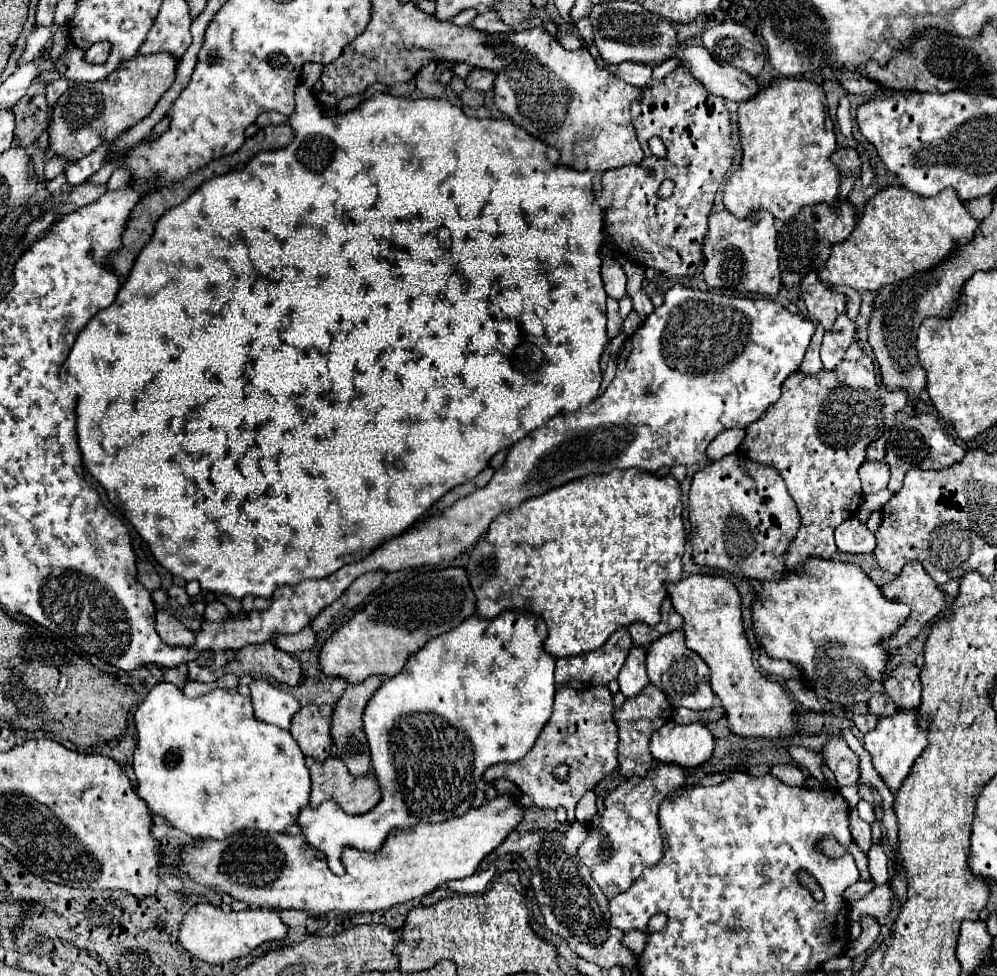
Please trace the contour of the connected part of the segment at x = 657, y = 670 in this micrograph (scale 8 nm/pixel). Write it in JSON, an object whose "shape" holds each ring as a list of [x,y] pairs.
{"shape":[[[673,631],[657,639],[647,651],[647,675],[653,685],[657,685],[673,707],[687,707],[695,711],[707,711],[715,707],[715,695],[709,685],[709,667],[693,651],[685,647],[683,631]]]}

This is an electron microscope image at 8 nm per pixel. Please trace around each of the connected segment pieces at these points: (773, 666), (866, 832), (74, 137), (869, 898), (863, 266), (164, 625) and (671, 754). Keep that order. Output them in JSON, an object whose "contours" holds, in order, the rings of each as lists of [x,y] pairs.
{"contours":[[[[761,653],[759,655],[759,665],[765,673],[769,675],[775,675],[775,677],[783,677],[783,679],[799,679],[801,673],[795,665],[791,665],[789,661],[777,661],[777,659],[771,659],[767,653]]],[[[855,807],[851,809],[849,829],[851,829],[853,843],[867,855],[867,851],[869,851],[869,847],[871,847],[871,825],[859,817],[859,813],[857,813]]],[[[167,53],[137,55],[121,61],[119,67],[105,79],[95,83],[73,83],[53,107],[53,119],[49,123],[49,149],[65,161],[79,161],[95,151],[101,141],[113,143],[121,133],[145,119],[161,95],[175,81],[177,59]]],[[[889,885],[875,887],[871,893],[867,893],[863,899],[849,905],[851,907],[851,921],[859,921],[863,915],[873,915],[881,925],[885,923],[885,917],[891,909],[891,889]]],[[[887,187],[867,203],[851,237],[831,247],[831,257],[825,265],[827,273],[819,273],[819,279],[827,285],[847,285],[855,291],[879,291],[885,285],[933,269],[959,245],[969,243],[977,227],[979,221],[969,215],[953,189],[943,189],[935,197],[921,197],[903,187]]],[[[159,609],[155,613],[155,627],[159,637],[169,645],[193,645],[195,635],[191,629],[187,629],[175,615],[167,613],[165,609]]],[[[665,723],[651,737],[651,755],[659,763],[675,763],[691,769],[711,759],[715,737],[703,723]]]]}

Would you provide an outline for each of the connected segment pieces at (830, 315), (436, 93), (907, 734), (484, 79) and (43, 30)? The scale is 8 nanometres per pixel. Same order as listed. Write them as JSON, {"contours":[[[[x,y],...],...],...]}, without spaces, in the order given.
{"contours":[[[[821,281],[809,289],[801,288],[801,297],[809,311],[809,317],[829,331],[835,319],[845,311],[847,297],[843,293],[835,293]]],[[[432,60],[429,65],[423,65],[419,69],[419,73],[415,75],[415,81],[417,81],[417,89],[421,89],[425,95],[429,97],[441,97],[443,91],[445,91],[445,85],[437,83],[434,79],[434,69],[436,69],[438,62]]],[[[897,711],[893,717],[881,717],[879,725],[863,737],[863,747],[871,753],[877,773],[893,793],[901,787],[915,759],[927,747],[927,723],[915,723],[915,719],[917,711]]],[[[473,69],[467,79],[465,79],[465,85],[471,87],[471,89],[479,89],[479,91],[489,91],[493,87],[493,75],[489,71],[483,71],[483,69]]],[[[33,27],[31,35],[27,37],[27,47],[25,47],[25,53],[23,53],[19,65],[27,63],[27,61],[33,61],[35,57],[39,57],[39,51],[47,45],[49,37],[51,37],[51,29],[49,27]]]]}

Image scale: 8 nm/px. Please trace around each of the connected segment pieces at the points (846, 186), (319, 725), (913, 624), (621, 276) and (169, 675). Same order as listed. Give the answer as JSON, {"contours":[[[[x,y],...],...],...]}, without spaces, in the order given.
{"contours":[[[[837,149],[831,155],[831,161],[839,167],[839,173],[841,173],[839,201],[845,201],[855,181],[861,177],[861,157],[855,149]]],[[[309,704],[306,706],[307,706],[307,712],[308,712],[308,706],[310,707],[309,715],[294,715],[294,724],[291,725],[290,733],[293,739],[296,741],[297,745],[301,747],[301,751],[303,751],[303,755],[307,755],[307,757],[313,757],[313,759],[319,759],[319,761],[323,761],[323,759],[327,759],[327,757],[331,755],[331,733],[329,733],[329,719],[327,719],[327,717],[323,717],[320,708],[317,705]]],[[[907,563],[907,565],[903,567],[903,571],[897,575],[897,579],[889,581],[887,585],[883,585],[881,591],[883,591],[883,595],[885,595],[887,599],[891,599],[891,601],[903,601],[903,603],[907,603],[907,605],[913,607],[909,619],[899,627],[899,631],[897,631],[893,637],[889,637],[889,639],[885,641],[885,647],[887,647],[889,651],[899,649],[901,645],[905,645],[905,643],[909,643],[913,637],[917,637],[917,635],[921,633],[921,629],[923,629],[929,621],[933,621],[933,619],[941,613],[941,609],[945,607],[945,593],[943,593],[943,591],[937,587],[937,583],[927,575],[927,571],[923,569],[921,563]]],[[[603,257],[603,265],[601,265],[601,275],[603,275],[603,283],[605,283],[605,291],[609,297],[613,299],[621,299],[625,295],[625,271],[621,267],[619,261]]],[[[163,669],[163,681],[171,681],[177,687],[185,685],[185,675],[179,669]]]]}

